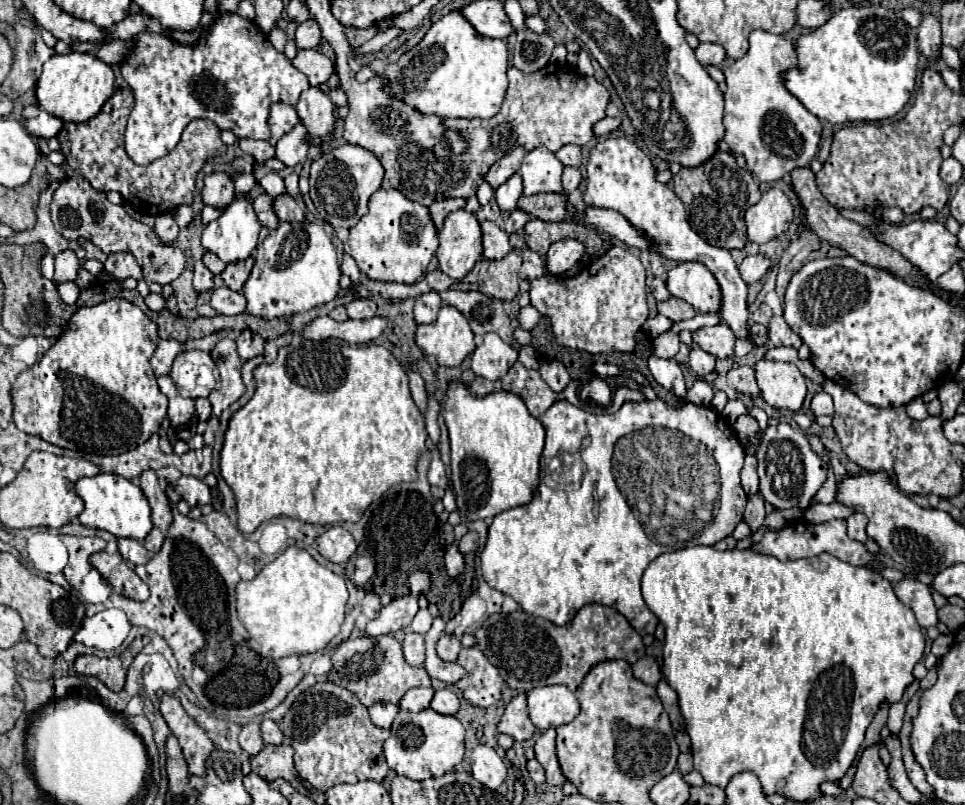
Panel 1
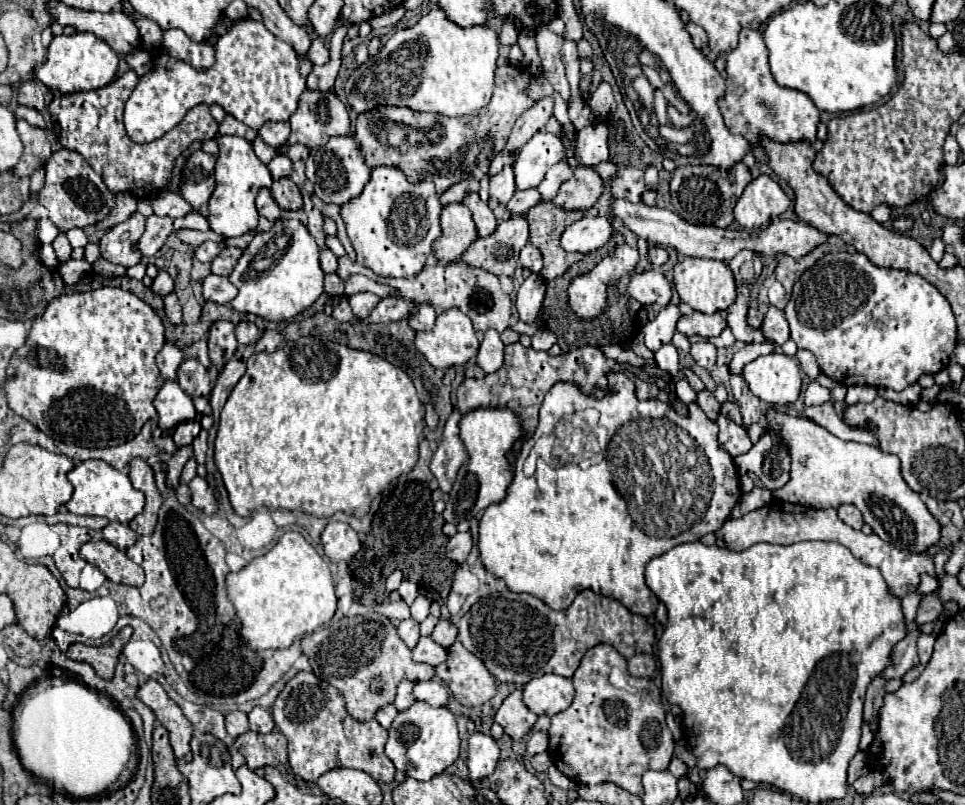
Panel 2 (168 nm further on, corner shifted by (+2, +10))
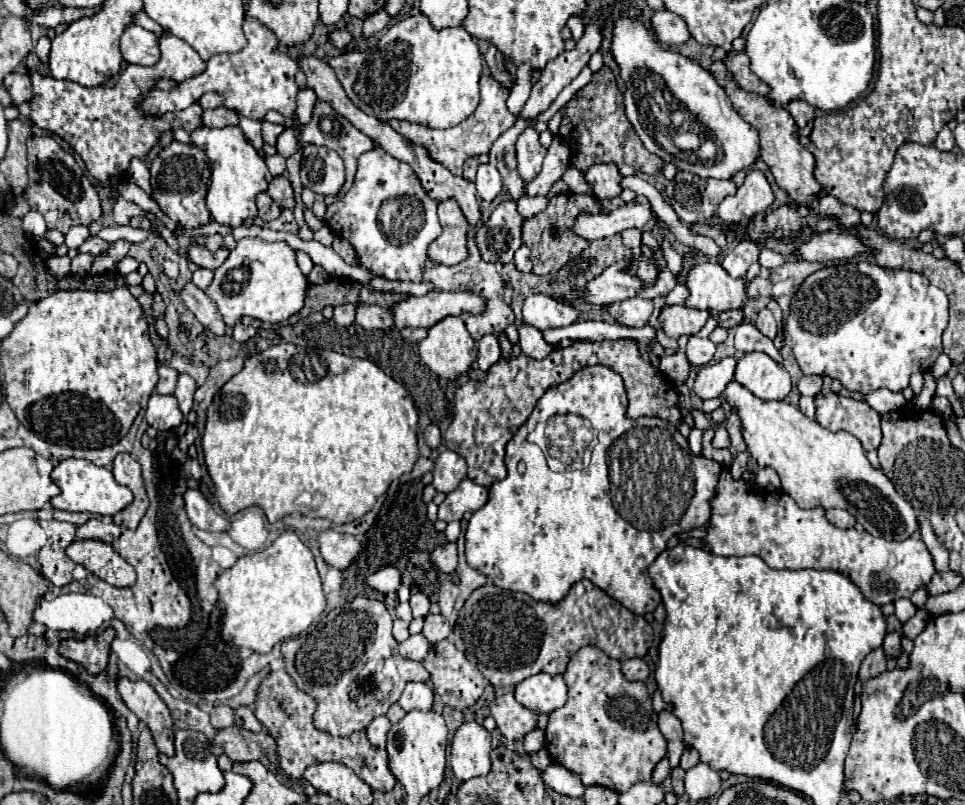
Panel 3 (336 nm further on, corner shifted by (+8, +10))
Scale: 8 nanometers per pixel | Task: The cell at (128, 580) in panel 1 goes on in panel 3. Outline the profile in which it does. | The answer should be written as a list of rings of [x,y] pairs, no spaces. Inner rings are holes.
[[[96,539],[74,541],[66,547],[66,555],[74,563],[82,563],[92,575],[104,579],[114,587],[132,587],[136,583],[136,571],[128,565],[112,545]]]

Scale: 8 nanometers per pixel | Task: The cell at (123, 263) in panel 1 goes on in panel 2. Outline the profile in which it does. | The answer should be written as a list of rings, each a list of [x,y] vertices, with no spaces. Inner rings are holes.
[[[134,213],[128,221],[110,229],[100,241],[102,257],[110,263],[118,263],[124,267],[138,265],[142,261],[138,241],[144,233],[144,223],[146,217],[142,213]]]

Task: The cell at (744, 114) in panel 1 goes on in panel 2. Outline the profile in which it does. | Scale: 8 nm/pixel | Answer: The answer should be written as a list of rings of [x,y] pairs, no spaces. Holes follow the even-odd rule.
[[[742,29],[740,41],[734,51],[726,57],[726,93],[718,99],[726,127],[732,133],[742,135],[750,147],[762,145],[762,137],[776,143],[796,143],[796,141],[816,141],[816,125],[820,111],[806,93],[780,87],[774,83],[768,67],[768,51],[764,45],[762,31]]]

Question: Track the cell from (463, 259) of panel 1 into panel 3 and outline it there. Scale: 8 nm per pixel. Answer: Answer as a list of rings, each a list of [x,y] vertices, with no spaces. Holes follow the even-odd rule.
[[[452,199],[438,203],[438,215],[444,231],[436,241],[430,243],[428,257],[440,265],[456,265],[468,257],[468,247],[466,247],[468,221],[460,205]]]

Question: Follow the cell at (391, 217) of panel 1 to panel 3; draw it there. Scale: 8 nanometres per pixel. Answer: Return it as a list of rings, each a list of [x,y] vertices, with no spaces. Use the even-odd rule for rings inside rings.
[[[376,147],[358,157],[358,169],[350,191],[326,209],[324,221],[354,247],[362,267],[388,281],[420,281],[428,259],[426,249],[442,233],[436,207],[438,203],[424,193],[412,167]]]

